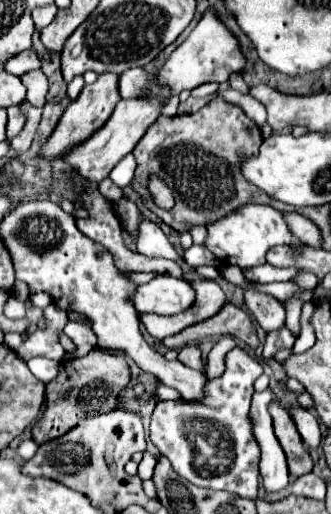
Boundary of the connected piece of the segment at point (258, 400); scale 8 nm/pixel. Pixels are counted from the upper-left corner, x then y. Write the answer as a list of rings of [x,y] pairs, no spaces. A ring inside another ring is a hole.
[[[267,388],[263,392],[255,392],[251,402],[251,418],[255,420],[255,438],[261,446],[259,470],[261,470],[261,478],[263,478],[263,486],[267,494],[285,490],[289,484],[285,454],[279,440],[273,434],[271,416],[267,412],[267,406],[271,404],[273,396],[275,396],[273,390]]]

